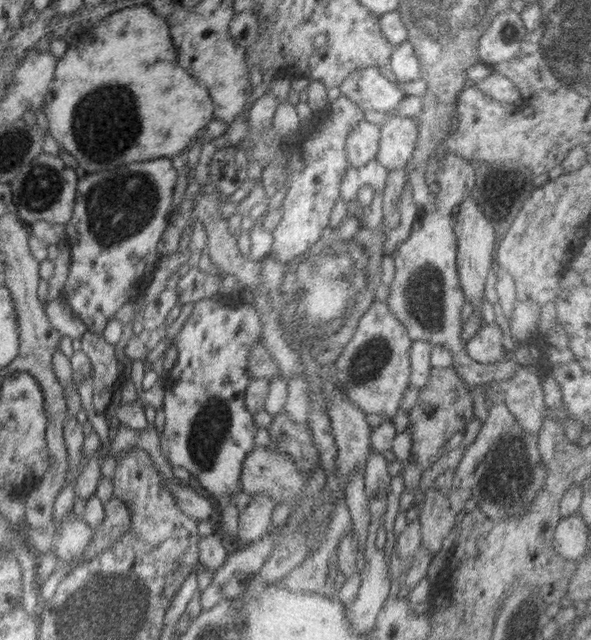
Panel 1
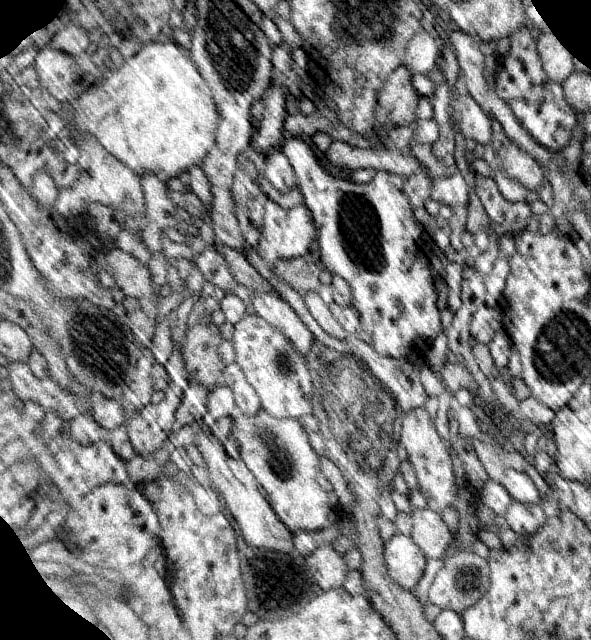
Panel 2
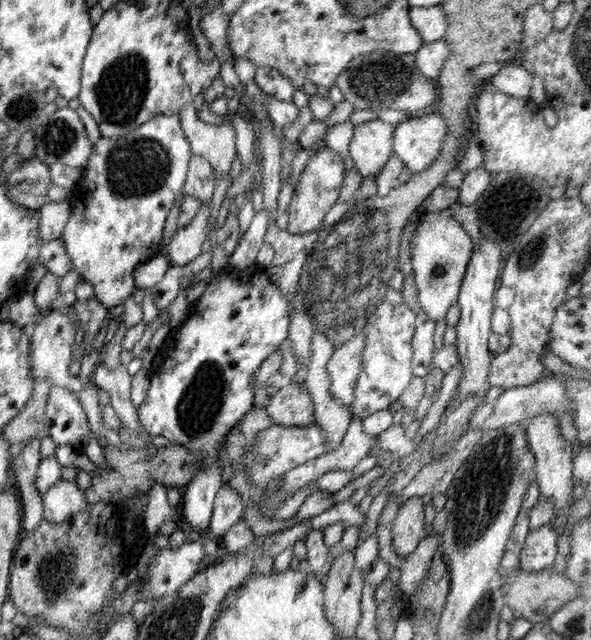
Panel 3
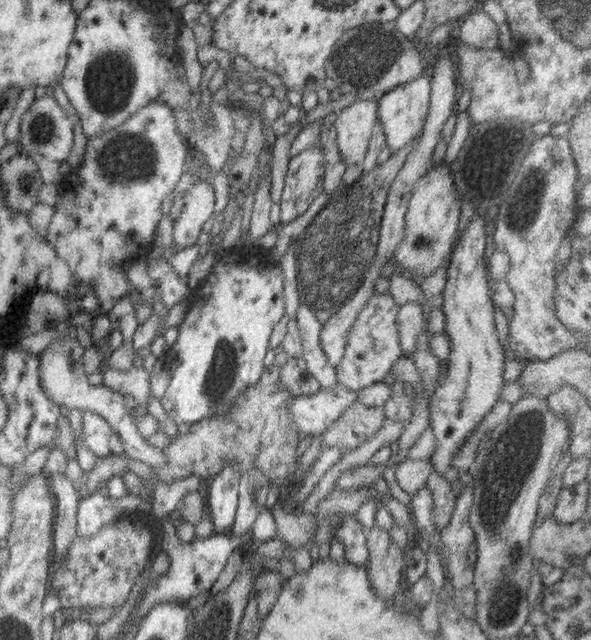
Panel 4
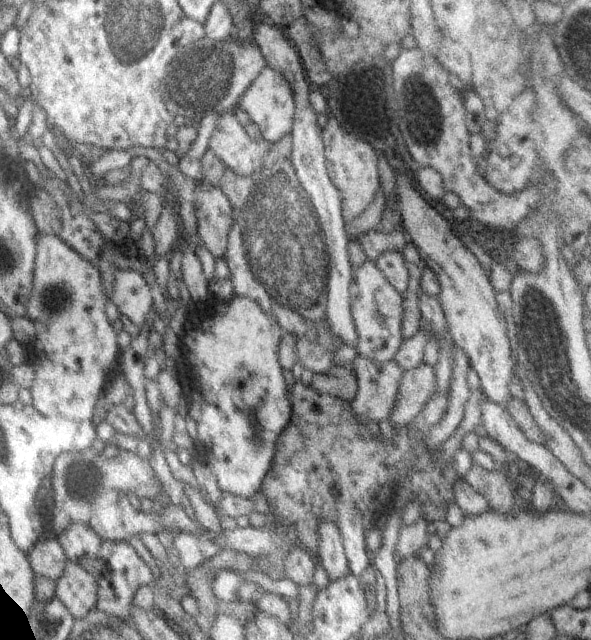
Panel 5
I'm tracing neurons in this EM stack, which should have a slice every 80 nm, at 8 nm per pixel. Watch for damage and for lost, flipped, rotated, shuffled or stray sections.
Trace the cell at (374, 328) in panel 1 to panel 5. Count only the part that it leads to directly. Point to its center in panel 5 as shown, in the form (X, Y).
(377, 307)

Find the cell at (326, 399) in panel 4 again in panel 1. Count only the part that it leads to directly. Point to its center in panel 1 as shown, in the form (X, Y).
(270, 472)

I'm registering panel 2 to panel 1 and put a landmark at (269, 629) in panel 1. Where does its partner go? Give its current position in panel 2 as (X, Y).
(205, 108)

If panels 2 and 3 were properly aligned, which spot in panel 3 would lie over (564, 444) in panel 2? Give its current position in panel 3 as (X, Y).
(195, 92)

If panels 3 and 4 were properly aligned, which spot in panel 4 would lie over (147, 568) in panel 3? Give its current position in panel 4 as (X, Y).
(180, 559)

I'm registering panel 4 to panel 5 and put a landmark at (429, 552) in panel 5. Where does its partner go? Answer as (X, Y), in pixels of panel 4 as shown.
(300, 576)

